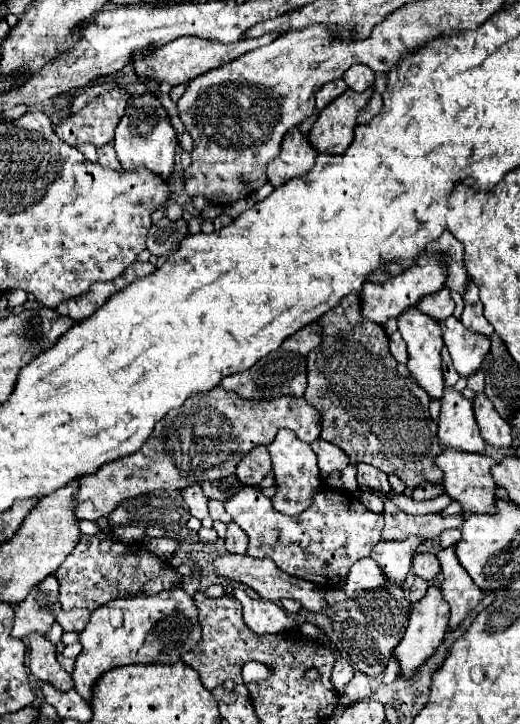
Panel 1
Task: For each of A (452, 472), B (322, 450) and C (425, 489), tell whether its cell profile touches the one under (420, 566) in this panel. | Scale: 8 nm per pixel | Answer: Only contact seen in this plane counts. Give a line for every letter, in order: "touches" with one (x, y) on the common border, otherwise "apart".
A: apart
B: apart
C: apart

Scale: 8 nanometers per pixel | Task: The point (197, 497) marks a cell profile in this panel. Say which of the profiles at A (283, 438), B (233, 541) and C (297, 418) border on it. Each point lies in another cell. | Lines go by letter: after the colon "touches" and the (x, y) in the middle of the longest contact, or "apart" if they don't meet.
A: apart
B: apart
C: touches (190, 484)

